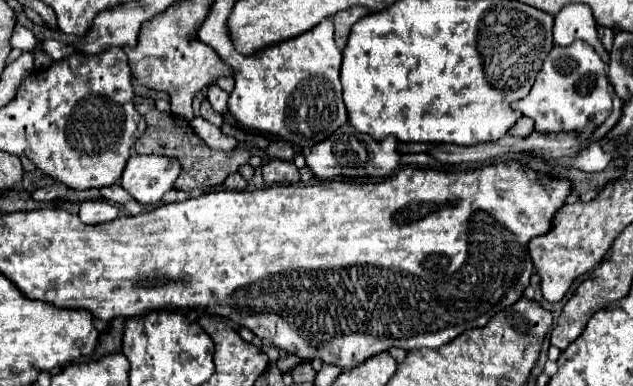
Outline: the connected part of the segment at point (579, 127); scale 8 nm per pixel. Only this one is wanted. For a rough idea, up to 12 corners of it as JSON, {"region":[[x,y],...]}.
{"region":[[553,46],[513,110],[587,138],[613,110],[605,62]]}

